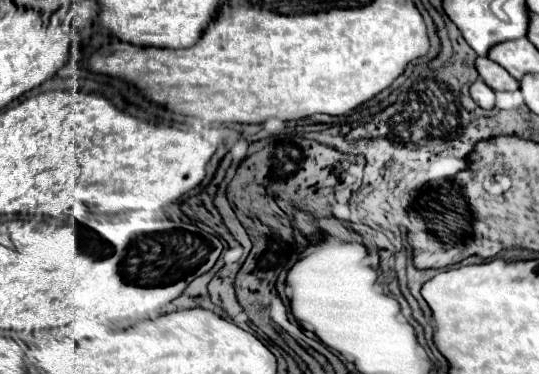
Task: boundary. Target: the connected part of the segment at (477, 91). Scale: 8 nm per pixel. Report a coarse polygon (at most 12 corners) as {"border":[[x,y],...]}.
{"border":[[479,78],[469,86],[475,104],[489,110],[495,94]]}

